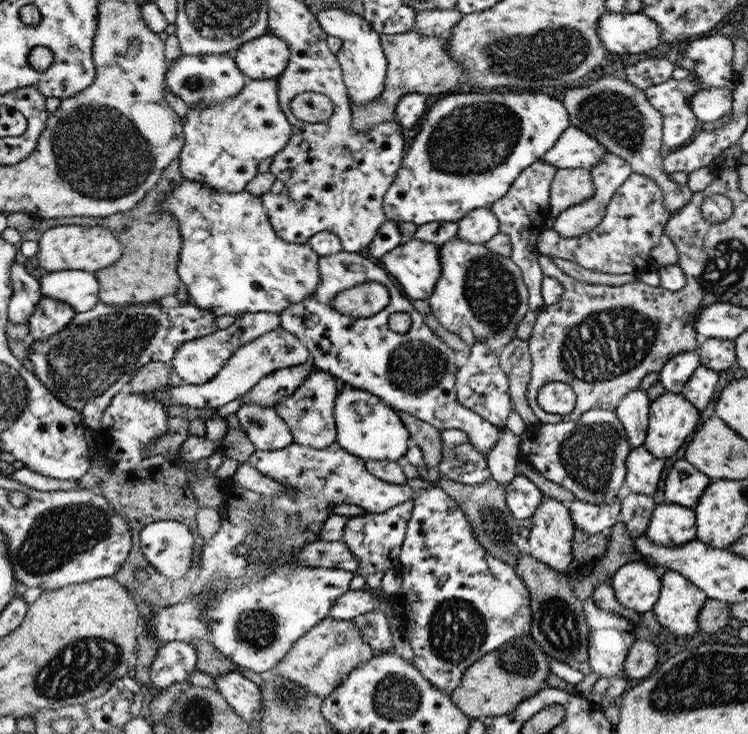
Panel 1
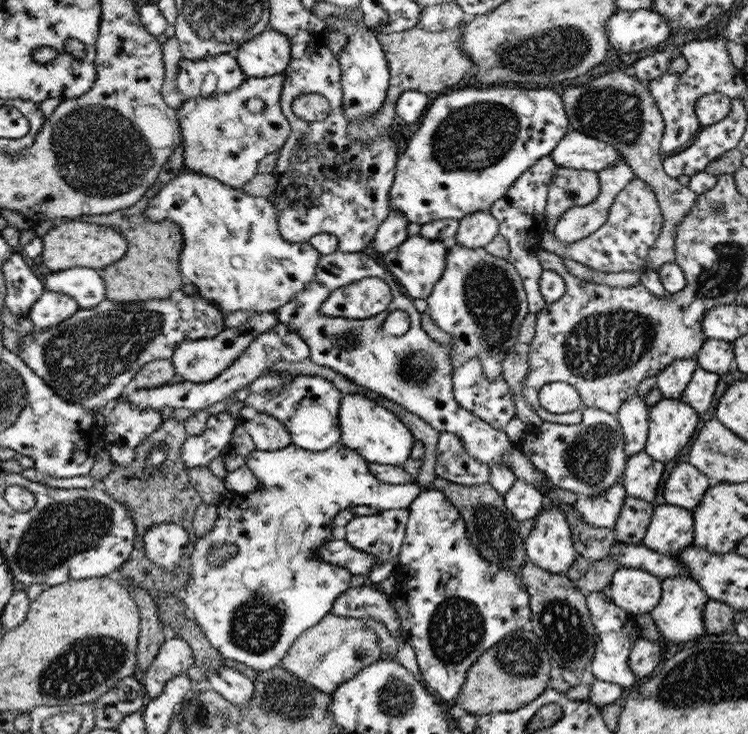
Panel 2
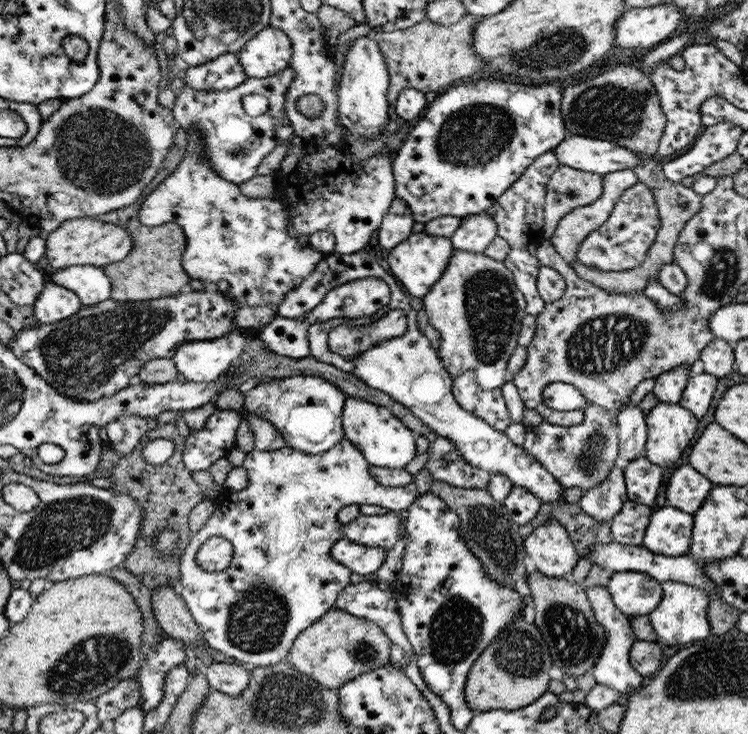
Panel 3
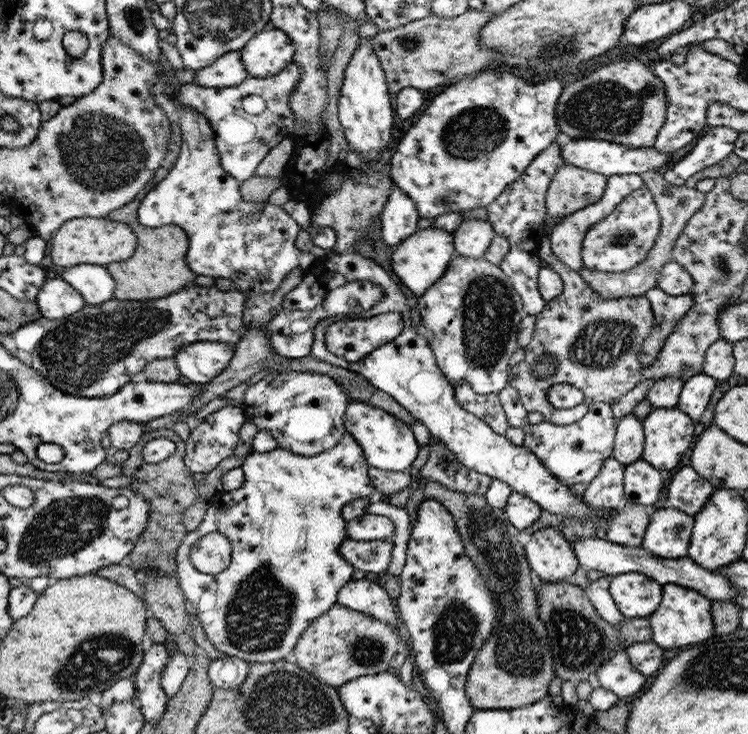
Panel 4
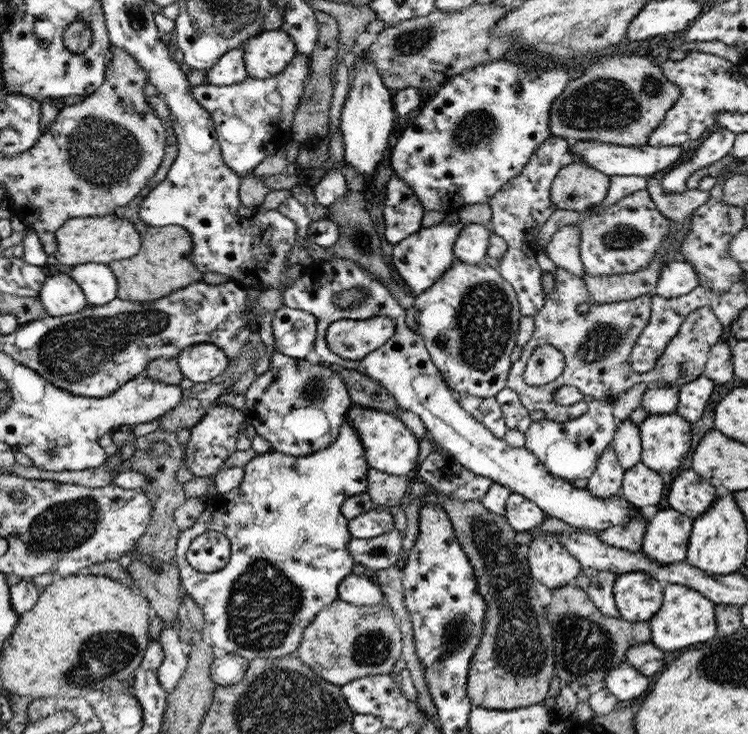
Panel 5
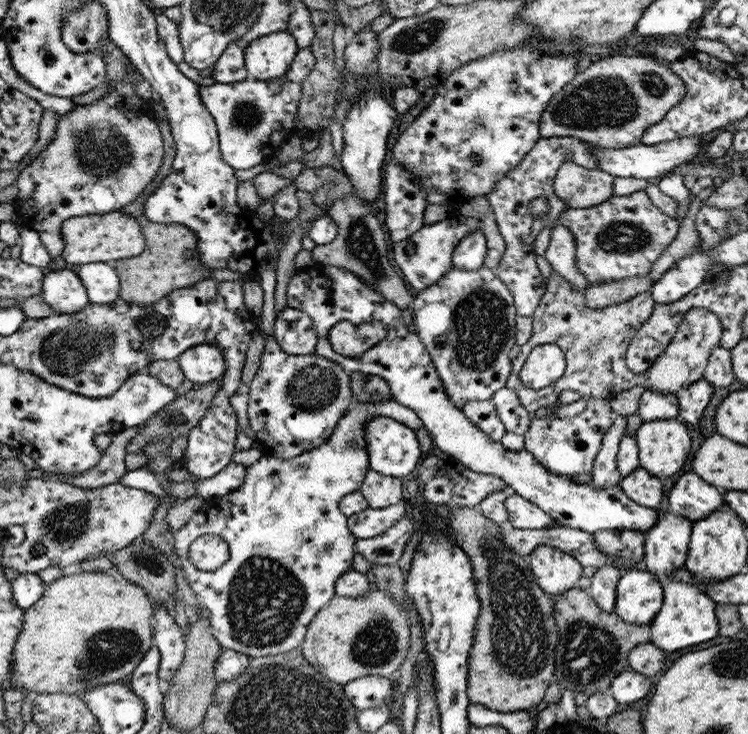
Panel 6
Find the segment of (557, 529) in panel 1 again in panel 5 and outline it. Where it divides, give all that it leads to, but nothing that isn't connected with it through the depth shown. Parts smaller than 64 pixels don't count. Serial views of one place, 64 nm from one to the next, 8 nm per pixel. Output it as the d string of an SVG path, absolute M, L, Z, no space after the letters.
M553 534L535 536L525 552L532 576L550 590L573 584L583 568Z

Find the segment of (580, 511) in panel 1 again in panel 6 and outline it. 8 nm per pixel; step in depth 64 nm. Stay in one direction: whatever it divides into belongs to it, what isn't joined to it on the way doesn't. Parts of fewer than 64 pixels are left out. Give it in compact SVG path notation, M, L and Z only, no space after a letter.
M617 415L613 419L613 426L605 434L591 472L590 483L594 488L610 488L619 484L622 479L616 459L623 432L626 431L627 417Z

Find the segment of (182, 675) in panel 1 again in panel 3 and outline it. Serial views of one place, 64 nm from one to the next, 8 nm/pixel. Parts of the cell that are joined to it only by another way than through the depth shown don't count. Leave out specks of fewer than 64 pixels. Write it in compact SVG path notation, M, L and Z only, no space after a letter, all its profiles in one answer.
M168 636L148 651L146 664L135 678L141 688L141 708L145 714L158 708L164 698L165 679L175 666L186 662L186 650L180 639Z

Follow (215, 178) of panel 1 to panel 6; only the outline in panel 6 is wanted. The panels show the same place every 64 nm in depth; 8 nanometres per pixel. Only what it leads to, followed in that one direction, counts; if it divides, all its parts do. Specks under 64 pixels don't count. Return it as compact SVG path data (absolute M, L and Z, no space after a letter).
M310 48L296 53L285 77L272 80L246 79L242 82L209 86L199 85L203 105L215 118L222 158L235 171L248 170L262 164L276 154L294 133L294 121L302 96L302 83L314 68L315 56Z

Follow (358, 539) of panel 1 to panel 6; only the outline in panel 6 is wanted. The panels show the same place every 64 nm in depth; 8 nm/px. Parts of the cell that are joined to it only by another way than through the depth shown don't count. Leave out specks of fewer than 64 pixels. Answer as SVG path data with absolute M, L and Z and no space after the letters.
M402 501L386 508L368 508L349 516L347 525L357 539L371 539L396 525L409 509L410 504Z

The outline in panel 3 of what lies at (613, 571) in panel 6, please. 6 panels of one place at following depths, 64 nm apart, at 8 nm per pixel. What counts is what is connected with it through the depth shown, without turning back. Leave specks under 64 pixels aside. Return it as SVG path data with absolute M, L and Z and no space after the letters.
M593 586L586 589L587 599L594 611L594 616L605 630L605 645L599 654L598 660L594 663L590 674L595 676L598 684L614 687L622 697L627 696L642 686L643 676L634 670L629 661L629 652L634 642L637 641L632 630L631 617L616 608L610 592L605 586Z

